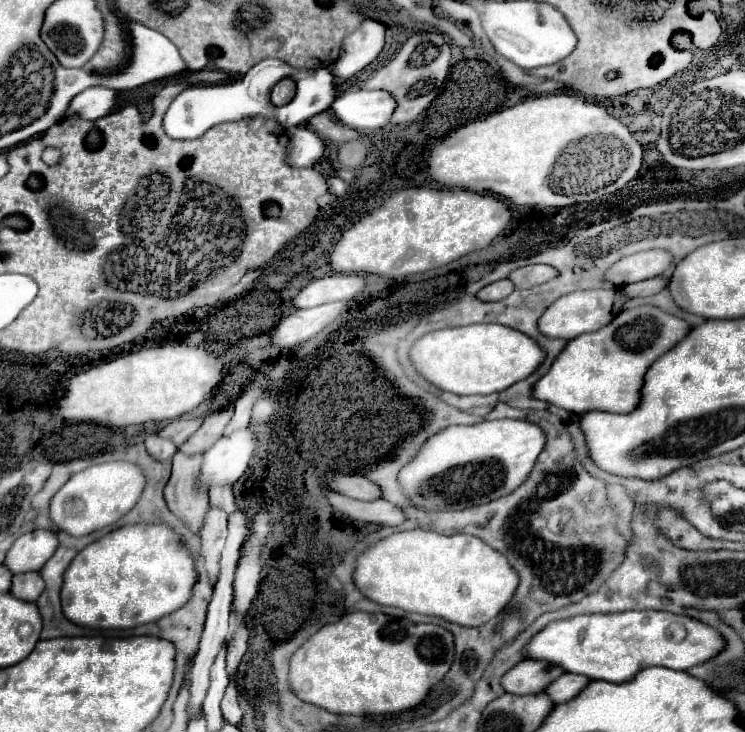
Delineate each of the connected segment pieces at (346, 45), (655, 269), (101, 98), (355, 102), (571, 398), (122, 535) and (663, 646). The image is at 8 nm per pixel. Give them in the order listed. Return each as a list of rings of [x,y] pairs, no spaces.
[[[364,20],[356,32],[344,38],[342,54],[334,62],[334,76],[348,80],[364,66],[368,66],[384,48],[384,24]]]
[[[646,250],[624,260],[618,260],[608,270],[608,282],[612,286],[624,286],[664,274],[674,264],[674,256],[668,250]]]
[[[90,86],[72,98],[66,116],[78,116],[82,120],[96,120],[108,114],[114,102],[116,102],[114,90],[102,88],[102,86]]]
[[[354,90],[336,98],[332,110],[340,122],[354,130],[376,130],[390,122],[396,100],[386,90]]]
[[[652,304],[624,310],[604,328],[570,340],[548,374],[536,382],[534,398],[560,406],[572,414],[594,410],[614,414],[634,412],[642,402],[642,386],[648,368],[682,342],[690,330],[692,326],[686,320]]]
[[[126,524],[76,554],[64,574],[64,614],[86,628],[136,628],[180,610],[198,582],[194,556],[168,524]]]
[[[642,610],[574,616],[552,622],[530,640],[526,646],[526,658],[540,658],[550,664],[558,664],[566,672],[584,674],[590,680],[626,682],[650,666],[690,670],[692,666],[712,660],[724,648],[726,640],[720,636],[720,632],[700,620],[672,612]]]

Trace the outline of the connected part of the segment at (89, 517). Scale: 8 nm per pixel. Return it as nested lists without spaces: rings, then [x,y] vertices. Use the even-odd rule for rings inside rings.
[[[104,462],[88,466],[86,470],[74,474],[52,498],[50,516],[60,530],[66,530],[72,536],[86,536],[94,530],[100,530],[108,524],[114,524],[136,506],[142,490],[146,486],[146,474],[138,464],[132,462]]]

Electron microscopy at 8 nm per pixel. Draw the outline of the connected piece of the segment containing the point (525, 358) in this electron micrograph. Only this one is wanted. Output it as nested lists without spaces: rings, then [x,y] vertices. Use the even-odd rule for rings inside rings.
[[[472,324],[428,332],[410,350],[410,360],[428,382],[462,396],[502,392],[532,376],[544,358],[544,348],[536,340],[502,324]]]

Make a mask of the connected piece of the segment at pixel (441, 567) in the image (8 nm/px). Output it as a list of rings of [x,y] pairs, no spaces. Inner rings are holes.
[[[406,530],[392,534],[390,538],[384,538],[366,550],[358,558],[354,582],[366,598],[382,606],[394,606],[406,612],[436,616],[472,628],[472,626],[480,626],[486,618],[492,618],[506,608],[506,604],[512,600],[518,588],[518,572],[508,564],[504,554],[484,544],[484,540],[476,536],[470,534],[444,536],[426,530]]]

